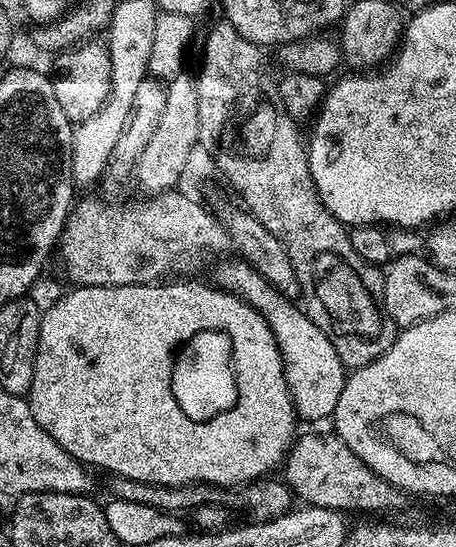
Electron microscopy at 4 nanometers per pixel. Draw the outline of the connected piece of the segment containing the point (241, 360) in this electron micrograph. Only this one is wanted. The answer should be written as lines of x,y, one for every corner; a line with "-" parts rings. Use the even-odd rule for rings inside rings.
177,279
172,283
154,283
151,285
116,285
115,287
95,287
94,285
82,285
80,287
70,288
70,293
66,297
61,297
57,302
54,303
50,309
46,308
41,314
41,326
39,327
39,343
37,344
37,354
35,355
35,375
31,379
31,387
27,394
27,400
29,406
31,407
31,415
35,415
35,423
39,423
39,427
43,427
43,431
47,431
47,435
51,435
51,439
55,439
55,443
59,443
59,447
63,447
73,458
77,461
84,463
86,466
94,467
93,465
98,465
101,469
106,469
109,475
116,475
125,478
126,481
138,481
139,483
147,483
148,485
195,485
198,483
204,483
207,485
220,485
222,489
229,491
234,487
240,487
242,485
250,484
254,481
260,481
262,479
268,478
269,473
273,468
280,466
284,462
285,457
289,454
289,450
292,449
295,438
298,436
299,428
297,429
297,424
299,424
299,418
293,409
293,400
289,394
289,388
287,387
287,379
285,378
285,364
281,358
281,352
279,347
275,343
275,335
271,331
269,326
269,320
262,315
255,307
251,307
247,302
241,297
237,296
235,293
227,293
224,289
220,287
214,287
212,284
200,285
199,282
185,281
189,279
-
211,331
223,332
230,337
230,342
233,344
233,360
232,367
237,378
238,387
238,397
234,406
230,410
223,411
221,414
215,415
209,421
196,421
195,419
189,419
187,415
179,407
179,403
176,401
175,395
172,393
172,373
173,364
175,360
175,354
182,348
187,341
189,341
193,336
199,335
200,332

